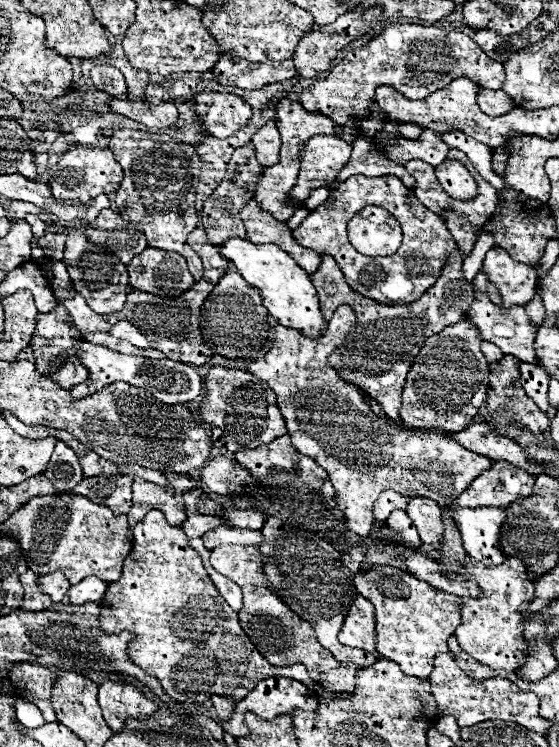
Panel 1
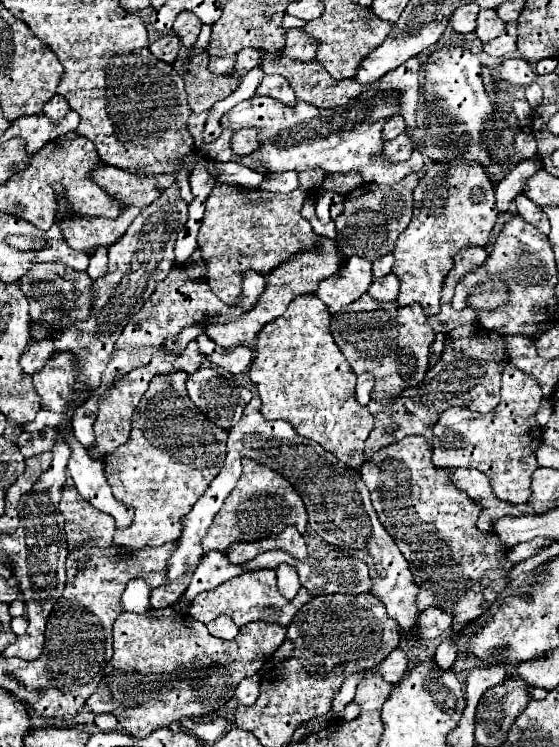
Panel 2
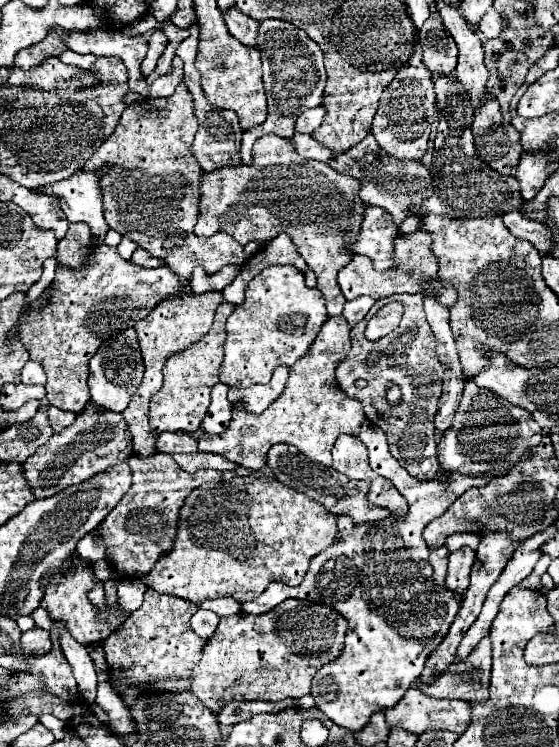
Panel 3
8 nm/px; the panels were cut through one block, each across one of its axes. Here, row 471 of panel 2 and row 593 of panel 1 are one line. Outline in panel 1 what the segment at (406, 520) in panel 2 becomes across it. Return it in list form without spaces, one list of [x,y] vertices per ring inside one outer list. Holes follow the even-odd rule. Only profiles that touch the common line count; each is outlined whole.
[[[376,566],[354,578],[356,590],[374,604],[376,612],[376,652],[386,660],[400,664],[402,672],[416,678],[428,678],[434,668],[434,656],[446,652],[446,640],[460,624],[462,600],[454,594],[432,588],[424,580],[406,574],[400,568]]]

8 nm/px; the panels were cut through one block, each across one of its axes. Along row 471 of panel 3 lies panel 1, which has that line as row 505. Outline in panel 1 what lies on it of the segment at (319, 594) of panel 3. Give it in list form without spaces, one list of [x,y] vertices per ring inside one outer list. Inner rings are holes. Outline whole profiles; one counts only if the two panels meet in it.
[[[384,490],[384,492],[378,496],[376,504],[374,504],[374,510],[372,510],[372,512],[374,512],[374,518],[376,518],[378,522],[384,522],[384,520],[390,516],[392,510],[406,508],[406,502],[408,502],[406,496],[398,494],[398,492],[394,492],[394,490]]]

